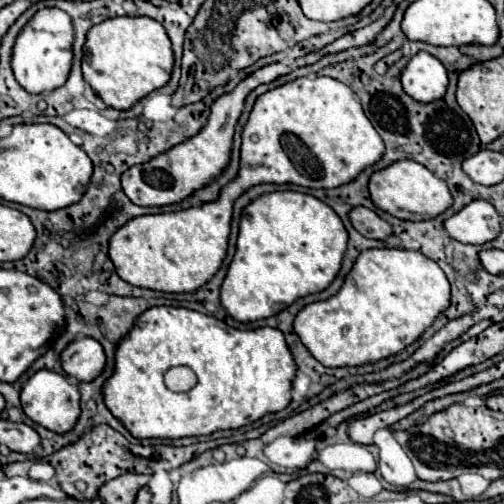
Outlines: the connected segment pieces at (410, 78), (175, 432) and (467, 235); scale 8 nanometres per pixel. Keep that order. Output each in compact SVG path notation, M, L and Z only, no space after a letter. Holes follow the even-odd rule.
M420 51L402 71L402 87L412 99L432 103L446 95L448 71L436 57Z
M152 307L136 319L134 329L120 341L116 349L114 375L104 383L104 403L136 439L210 435L214 431L240 429L268 413L286 409L292 401L290 393L296 369L298 367L280 329L260 327L254 331L242 331L228 327L216 317L184 307ZM176 365L186 365L198 375L198 385L188 393L174 393L164 385L164 373Z
M472 201L444 223L448 235L460 243L484 245L500 235L500 215L488 201Z

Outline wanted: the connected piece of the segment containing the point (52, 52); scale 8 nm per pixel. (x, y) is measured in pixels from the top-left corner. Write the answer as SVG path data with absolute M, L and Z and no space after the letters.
M46 7L38 11L22 29L14 45L12 71L16 75L16 81L32 95L62 87L68 79L68 71L72 69L72 39L74 31L68 13L56 7Z

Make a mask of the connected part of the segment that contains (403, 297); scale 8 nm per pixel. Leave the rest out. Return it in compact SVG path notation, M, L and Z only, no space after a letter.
M368 249L356 259L342 289L328 301L306 305L294 319L294 331L308 351L326 367L358 367L398 355L422 337L434 319L450 307L450 283L444 271L420 251L406 249Z

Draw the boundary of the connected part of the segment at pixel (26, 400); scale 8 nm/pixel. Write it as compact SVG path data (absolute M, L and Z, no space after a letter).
M42 369L38 373L34 373L28 383L22 389L22 409L24 413L38 425L62 435L72 431L72 427L76 425L76 419L80 417L80 391L78 391L78 383L70 381L68 377L62 377L54 371Z

